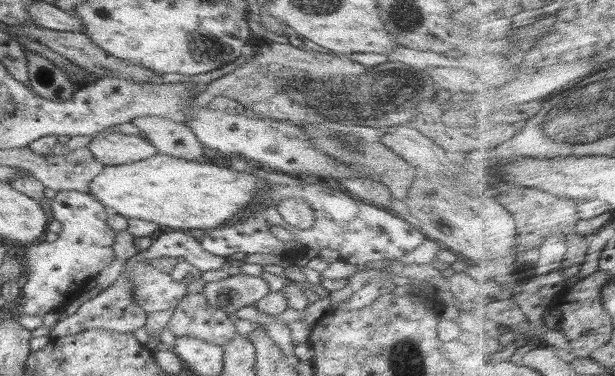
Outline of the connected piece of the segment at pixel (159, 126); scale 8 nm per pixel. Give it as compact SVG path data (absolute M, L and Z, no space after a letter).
M161 116L135 117L132 120L142 136L147 138L161 154L199 162L203 148L198 137L178 118Z

